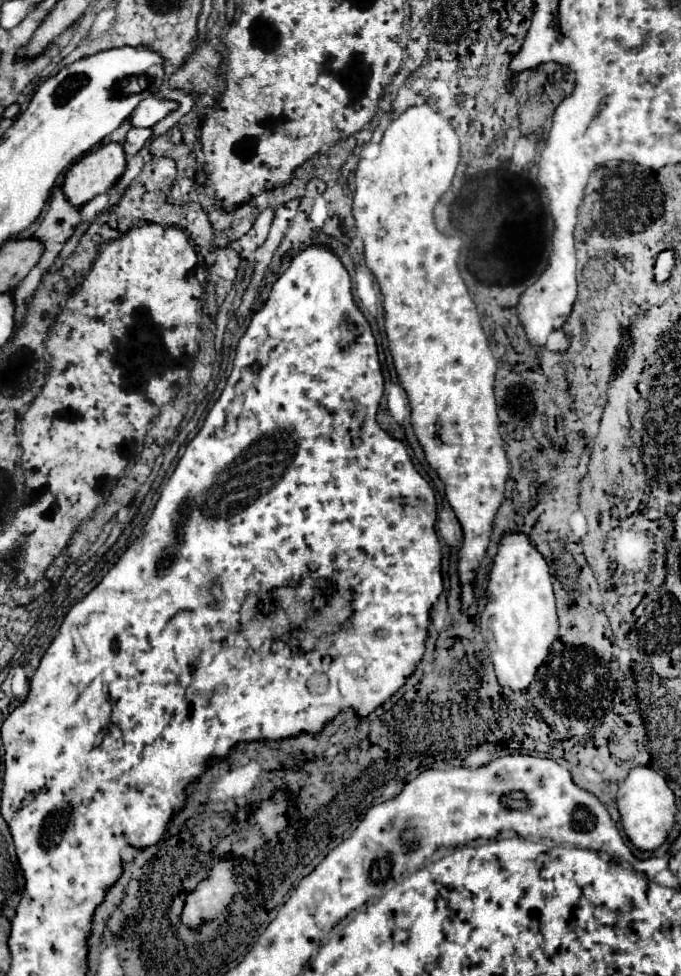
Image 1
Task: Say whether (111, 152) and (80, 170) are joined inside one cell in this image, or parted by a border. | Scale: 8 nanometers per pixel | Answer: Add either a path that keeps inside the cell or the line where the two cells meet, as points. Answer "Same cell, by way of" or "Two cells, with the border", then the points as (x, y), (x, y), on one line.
Same cell, by way of (95, 161)

